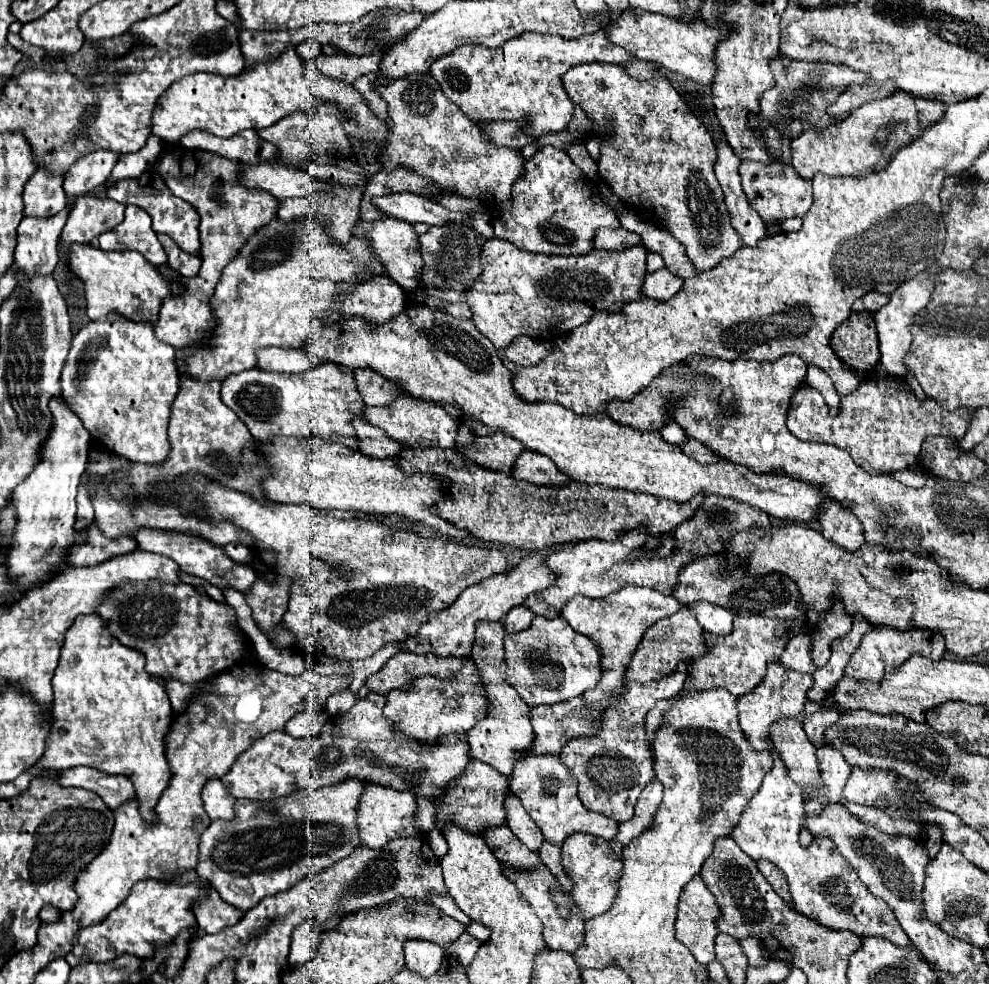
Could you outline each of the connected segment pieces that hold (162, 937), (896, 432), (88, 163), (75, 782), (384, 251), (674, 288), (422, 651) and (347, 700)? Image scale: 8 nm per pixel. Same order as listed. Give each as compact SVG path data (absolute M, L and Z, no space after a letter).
M145 879L133 885L129 897L109 913L103 923L85 927L79 931L77 945L65 957L71 967L81 963L107 963L121 955L135 955L135 957L151 957L155 945L171 943L179 931L183 929L197 929L195 915L191 911L197 897L205 895L205 887L191 883L191 885L177 885L177 883L163 883L159 879Z
M865 379L855 395L847 395L847 399L843 399L843 411L837 417L829 415L829 407L817 389L803 385L791 399L785 423L797 439L835 445L847 451L867 473L889 475L915 463L925 439L937 435L961 439L973 411L973 407L961 407L955 413L943 411L943 407L931 403L931 399L919 403L913 393L899 391L895 381L879 383Z
M105 149L93 151L89 155L77 159L65 173L65 181L63 181L65 195L79 197L79 195L85 195L85 193L93 191L95 187L103 185L109 179L117 161L119 161L119 153L105 151Z
M73 767L61 771L59 783L63 787L81 787L97 793L111 811L135 797L131 781L125 775L107 775L89 767Z
M383 219L379 223L359 223L353 229L355 235L367 237L371 241L371 249L377 257L381 257L387 273L395 279L405 291L415 291L421 287L421 271L423 271L423 257L419 251L419 239L413 231L413 225L399 219Z
M663 269L655 273L647 273L643 283L643 293L655 301L669 301L681 291L681 287L683 287L683 281L675 277L671 271Z
M539 555L527 557L515 565L515 571L511 575L495 575L491 579L485 579L483 583L477 583L475 587L469 587L463 591L455 603L439 613L429 615L427 623L419 629L415 637L409 637L403 643L403 649L417 655L437 655L437 657L469 657L471 647L475 641L475 625L477 621L501 621L513 607L523 605L523 599L535 591L543 591L551 585L551 575L543 571L543 559Z
M345 689L345 691L341 691L341 693L335 693L335 695L331 695L331 697L327 699L327 711L329 711L331 715L345 713L345 711L351 709L353 705L355 705L355 695L353 695L349 689Z

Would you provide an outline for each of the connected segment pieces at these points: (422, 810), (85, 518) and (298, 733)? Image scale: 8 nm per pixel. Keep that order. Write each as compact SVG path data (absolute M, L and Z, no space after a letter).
M417 799L417 803L419 803L419 811L417 811L417 819L415 819L415 823L417 823L417 827L421 827L421 831L423 833L429 833L431 829L435 829L435 809L433 809L433 803L431 801L427 801L427 799Z
M85 477L79 485L79 499L77 499L77 521L75 521L75 529L79 533L83 533L87 529L87 525L91 525L93 521L93 505L89 501L89 495L87 495L87 489L83 487L85 483Z
M301 711L285 723L285 733L291 737L315 737L319 735L323 723L327 723L327 711Z

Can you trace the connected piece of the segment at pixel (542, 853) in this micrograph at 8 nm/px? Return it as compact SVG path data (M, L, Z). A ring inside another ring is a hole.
M545 841L543 847L539 849L539 857L541 857L541 863L555 875L555 879L559 881L563 891L569 895L569 891L573 889L573 881L571 881L571 877L567 875L567 871L561 865L561 847Z

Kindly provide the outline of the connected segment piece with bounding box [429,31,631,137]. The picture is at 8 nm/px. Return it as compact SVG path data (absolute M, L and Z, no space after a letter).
M603 31L591 33L591 35L581 35L577 39L563 39L559 35L539 35L539 33L523 33L521 37L515 37L501 47L489 49L483 45L463 45L453 49L451 53L439 57L431 65L431 75L437 79L441 85L443 95L453 101L471 121L519 121L523 117L529 119L527 133L531 137L539 137L551 131L563 131L567 123L571 121L573 113L573 101L569 99L565 87L563 87L563 75L573 67L581 63L595 63L595 61L605 61L605 63L621 63L621 61L631 61L631 55L623 51L621 47L615 47L611 41L607 41L607 35Z

